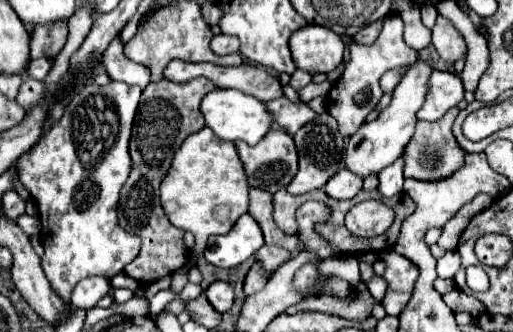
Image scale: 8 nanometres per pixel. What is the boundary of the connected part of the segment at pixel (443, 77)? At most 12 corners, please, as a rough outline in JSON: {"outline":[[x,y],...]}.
{"outline":[[433,71],[417,119],[437,121],[463,99],[455,73]]}

